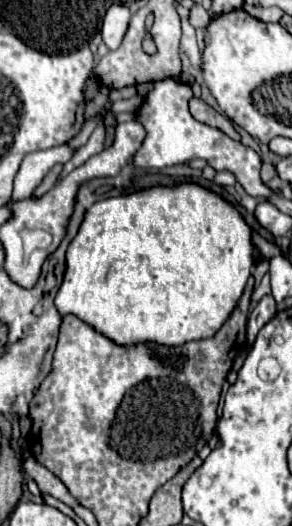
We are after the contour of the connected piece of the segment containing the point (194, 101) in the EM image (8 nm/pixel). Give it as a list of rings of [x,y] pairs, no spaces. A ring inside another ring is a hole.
[[[191,98],[189,102],[189,108],[191,108],[191,116],[207,126],[213,126],[213,128],[219,128],[221,132],[225,132],[227,136],[231,136],[233,140],[241,140],[239,132],[233,128],[231,120],[227,120],[223,114],[215,112],[211,106],[207,106],[203,100],[199,98]]]

